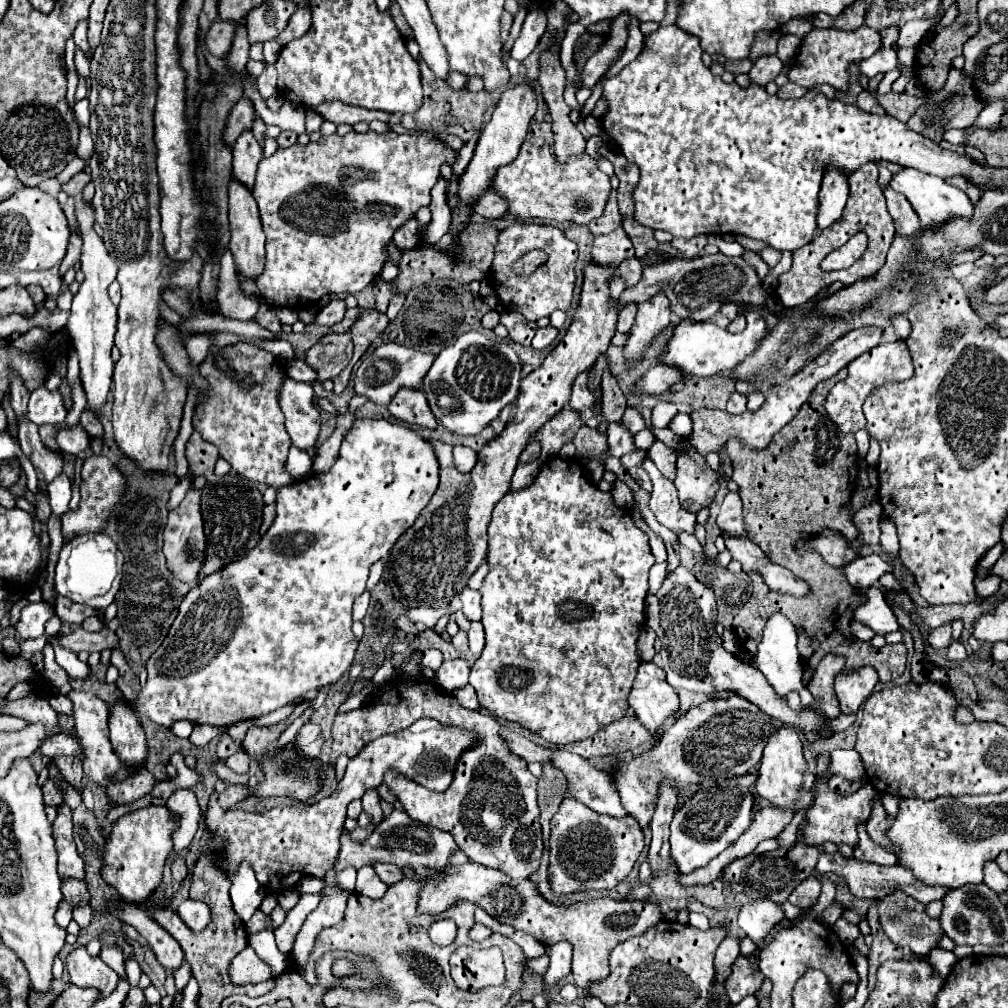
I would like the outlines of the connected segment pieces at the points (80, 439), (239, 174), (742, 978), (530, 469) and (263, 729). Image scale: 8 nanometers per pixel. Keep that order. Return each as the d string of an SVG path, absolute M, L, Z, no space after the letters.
M80 422L76 426L60 426L56 430L56 444L60 444L60 450L64 454L78 456L90 446L90 440L90 434L84 430Z
M250 130L238 136L236 144L232 146L232 154L234 154L234 160L232 160L234 178L246 184L248 188L252 188L258 162L262 160L262 146L258 144L258 140Z
M738 956L736 962L734 962L734 966L732 966L732 976L726 980L728 994L732 994L730 1002L736 1004L744 996L754 994L760 988L762 980L764 980L762 974L752 974L752 964L748 962L748 958L746 956Z
M532 460L532 464L520 464L514 472L514 478L512 478L512 490L520 490L520 488L528 486L538 472L540 472L538 460Z
M300 704L296 706L296 710L292 712L290 718L286 718L284 722L278 722L274 726L250 726L246 732L246 738L242 742L244 752L262 760L264 754L269 750L269 744L276 743L280 735L298 716L302 716L302 712L308 708L308 704Z

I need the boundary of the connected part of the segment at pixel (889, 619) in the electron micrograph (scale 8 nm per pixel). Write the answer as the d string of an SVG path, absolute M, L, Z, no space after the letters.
M880 588L870 590L870 600L856 608L854 620L872 628L880 636L884 636L888 632L896 632L900 628L892 608L884 602L884 596L880 594Z

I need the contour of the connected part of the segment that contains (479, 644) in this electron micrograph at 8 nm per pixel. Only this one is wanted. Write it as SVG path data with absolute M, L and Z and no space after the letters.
M472 622L472 628L468 630L468 640L470 640L470 652L478 656L484 648L484 628L480 622Z

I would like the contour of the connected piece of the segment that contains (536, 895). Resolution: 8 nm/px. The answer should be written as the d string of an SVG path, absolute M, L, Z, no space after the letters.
M470 862L466 866L446 866L444 868L446 878L444 882L438 884L424 884L424 890L420 894L420 904L418 904L418 912L430 912L430 914L438 914L444 912L446 908L450 908L452 904L456 904L456 900L472 900L474 904L482 906L492 918L496 918L502 924L510 924L520 932L526 932L530 936L534 936L538 942L542 942L544 946L552 946L556 942L570 942L574 946L574 960L572 960L572 978L574 982L586 990L586 986L592 980L600 980L604 976L608 976L608 956L612 952L612 948L616 948L620 942L632 938L632 936L640 936L644 930L648 930L650 926L656 926L662 920L662 912L656 904L652 902L640 902L640 900L616 900L616 898L596 898L596 900L588 900L588 902L578 902L578 904L570 904L570 906L558 906L548 902L540 890L536 888L536 882L530 880L514 880L510 878L506 872L500 872L496 868L488 868L476 862Z

